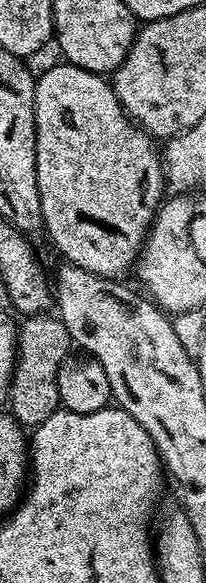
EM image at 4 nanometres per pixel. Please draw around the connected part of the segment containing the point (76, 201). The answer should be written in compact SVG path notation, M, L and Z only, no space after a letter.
M60 63L45 69L36 78L35 87L35 123L37 124L37 182L39 183L39 195L41 196L41 220L44 232L49 232L53 245L62 253L64 260L70 265L83 267L83 271L91 271L100 277L124 278L124 273L134 268L138 257L141 256L141 248L145 246L149 235L149 229L153 220L157 217L157 210L163 204L163 198L167 193L167 173L163 168L163 157L156 149L154 138L150 137L140 125L136 124L132 117L126 113L125 108L119 103L112 84L102 74L92 73L78 65Z

